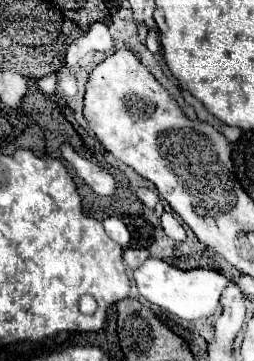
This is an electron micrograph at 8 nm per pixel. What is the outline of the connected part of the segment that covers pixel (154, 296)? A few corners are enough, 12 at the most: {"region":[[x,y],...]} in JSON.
{"region":[[160,259],[134,271],[144,299],[186,321],[214,315],[224,275]]}

